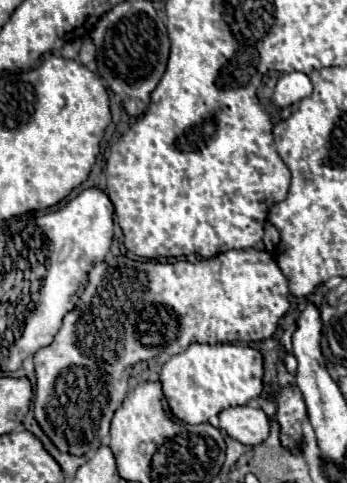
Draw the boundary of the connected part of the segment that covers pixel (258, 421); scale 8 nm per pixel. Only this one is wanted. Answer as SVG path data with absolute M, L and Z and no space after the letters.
M234 406L226 408L218 414L220 428L226 430L226 434L242 444L260 444L268 438L270 432L270 420L260 408L250 406Z

